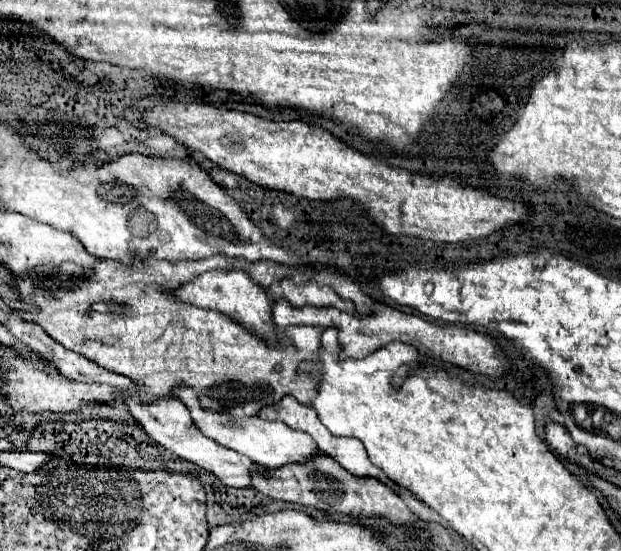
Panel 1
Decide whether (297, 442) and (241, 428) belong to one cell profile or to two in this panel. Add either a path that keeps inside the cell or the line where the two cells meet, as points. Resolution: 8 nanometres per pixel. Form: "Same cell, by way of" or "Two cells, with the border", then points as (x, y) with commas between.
Same cell, by way of (264, 441)

